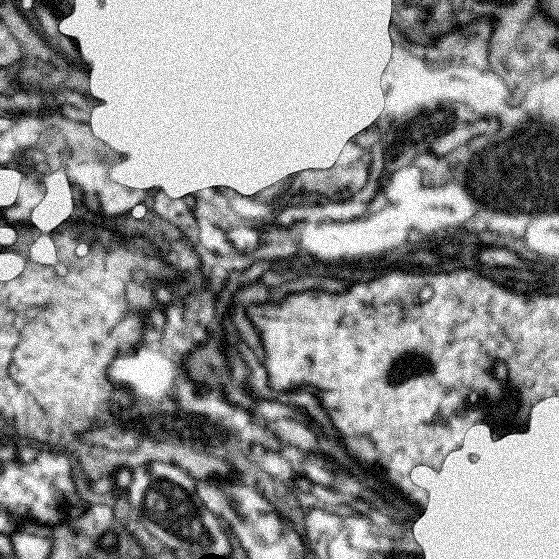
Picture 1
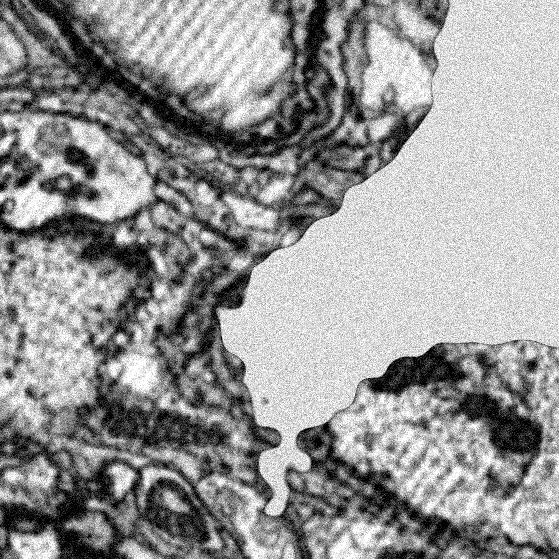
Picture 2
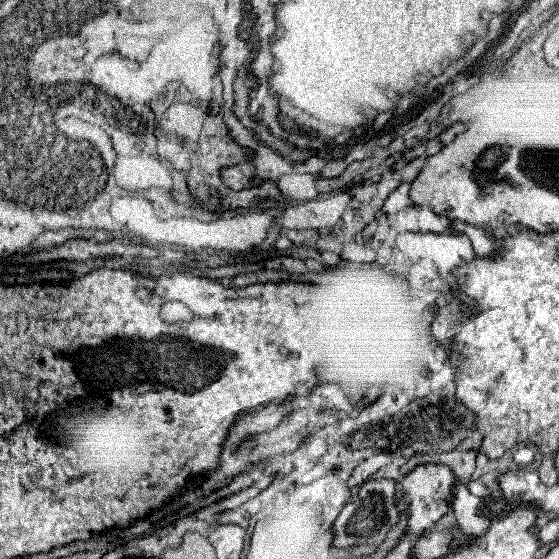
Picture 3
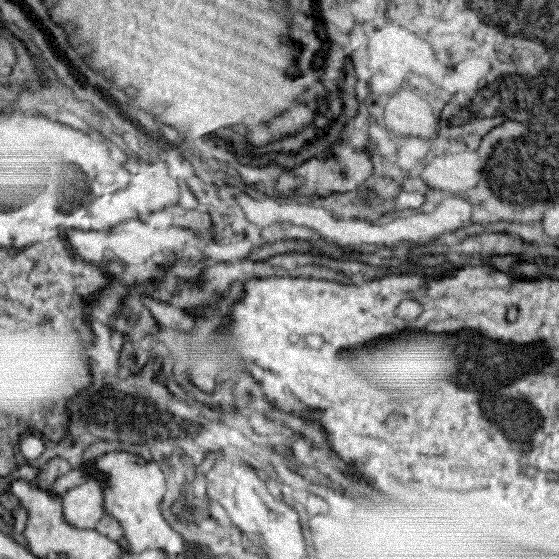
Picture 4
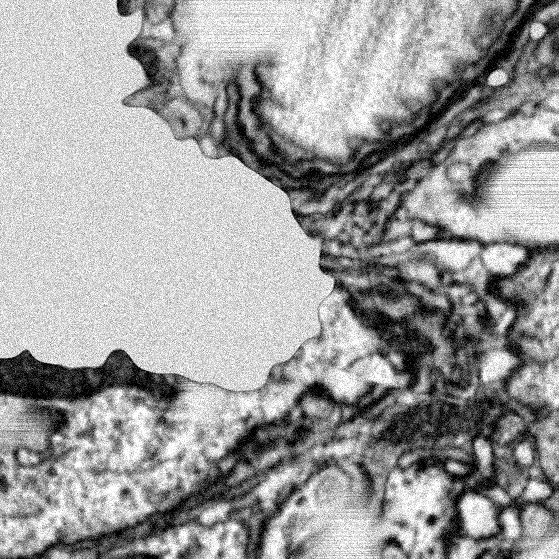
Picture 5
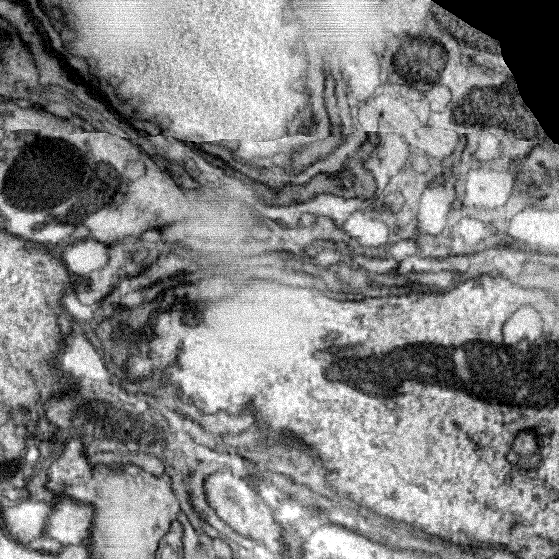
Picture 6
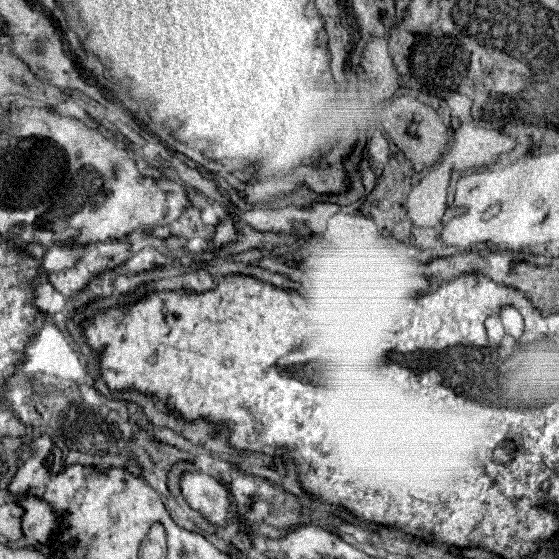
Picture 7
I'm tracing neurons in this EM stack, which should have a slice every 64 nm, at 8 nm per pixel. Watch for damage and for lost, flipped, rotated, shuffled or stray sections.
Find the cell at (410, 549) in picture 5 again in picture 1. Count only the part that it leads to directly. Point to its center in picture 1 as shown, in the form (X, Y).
(123, 478)

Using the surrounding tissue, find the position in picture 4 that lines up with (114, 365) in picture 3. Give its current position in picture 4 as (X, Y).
(471, 361)

